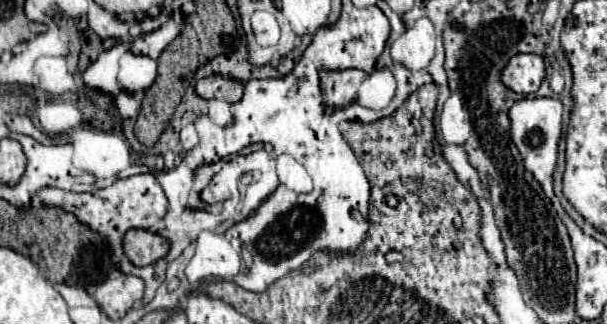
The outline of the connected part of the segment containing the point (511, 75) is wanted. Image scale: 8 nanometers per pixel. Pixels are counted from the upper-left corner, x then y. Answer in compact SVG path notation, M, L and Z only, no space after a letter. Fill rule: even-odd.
M516 55L506 65L506 71L502 73L502 81L506 87L510 87L518 95L530 95L536 93L540 83L546 77L546 63L542 55Z

